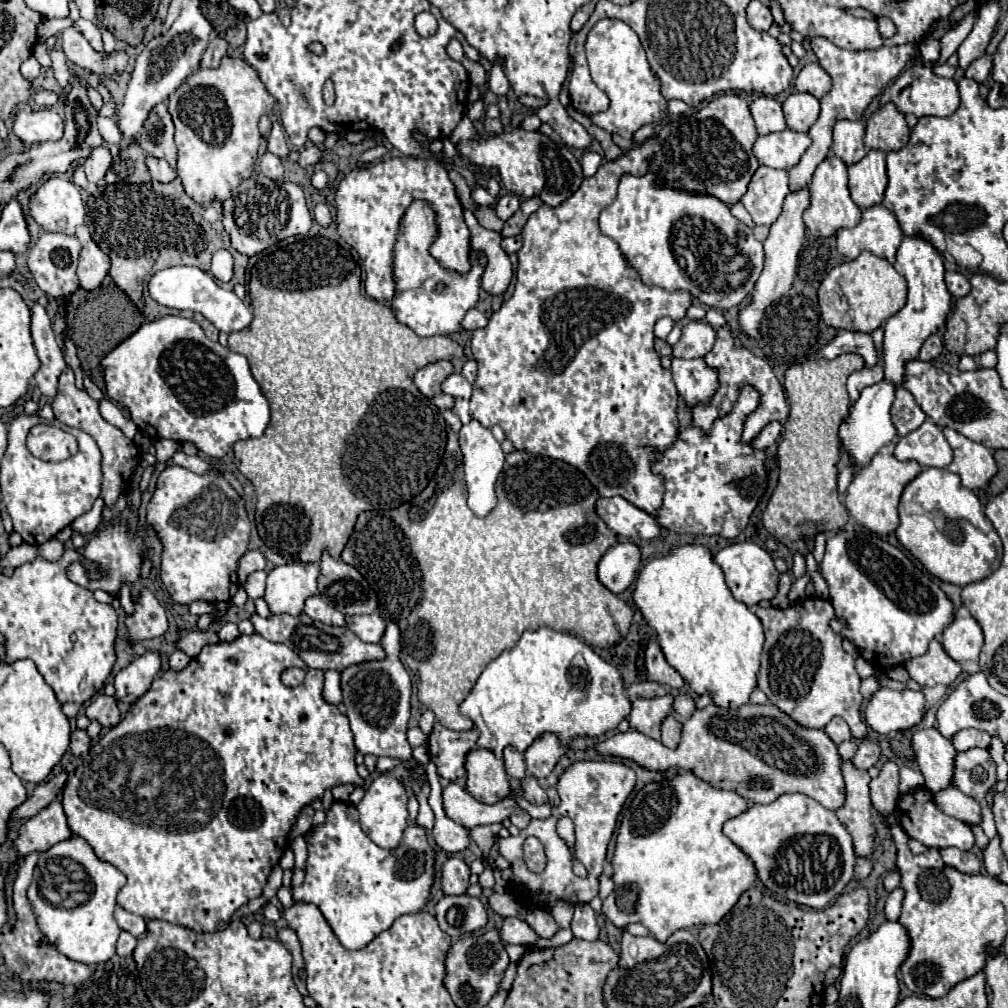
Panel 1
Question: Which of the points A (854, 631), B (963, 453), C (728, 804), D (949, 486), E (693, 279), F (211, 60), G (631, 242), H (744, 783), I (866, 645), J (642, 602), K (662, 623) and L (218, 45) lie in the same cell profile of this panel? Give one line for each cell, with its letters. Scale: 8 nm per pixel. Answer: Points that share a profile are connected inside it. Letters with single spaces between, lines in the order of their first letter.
A I
B
C
D
E G
F L
H
J K

